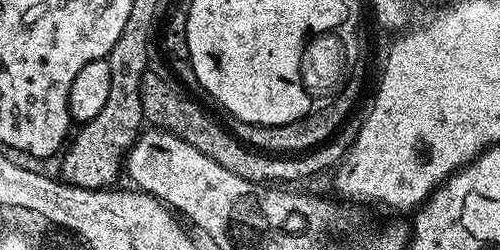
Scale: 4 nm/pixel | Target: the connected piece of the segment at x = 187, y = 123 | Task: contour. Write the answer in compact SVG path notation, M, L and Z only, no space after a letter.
M159 70L155 75L142 74L140 87L141 107L143 107L144 120L158 130L173 133L174 136L193 145L195 149L204 153L216 161L217 165L224 166L231 173L236 173L245 180L261 183L264 185L275 185L277 181L283 181L289 185L291 181L301 181L329 167L334 168L342 162L352 144L355 143L357 133L362 127L362 120L356 117L348 120L335 132L326 143L312 148L309 153L299 157L273 157L265 153L259 153L257 149L251 148L240 142L231 134L230 130L223 124L217 123L194 99L192 92L179 83L172 72L167 73Z

